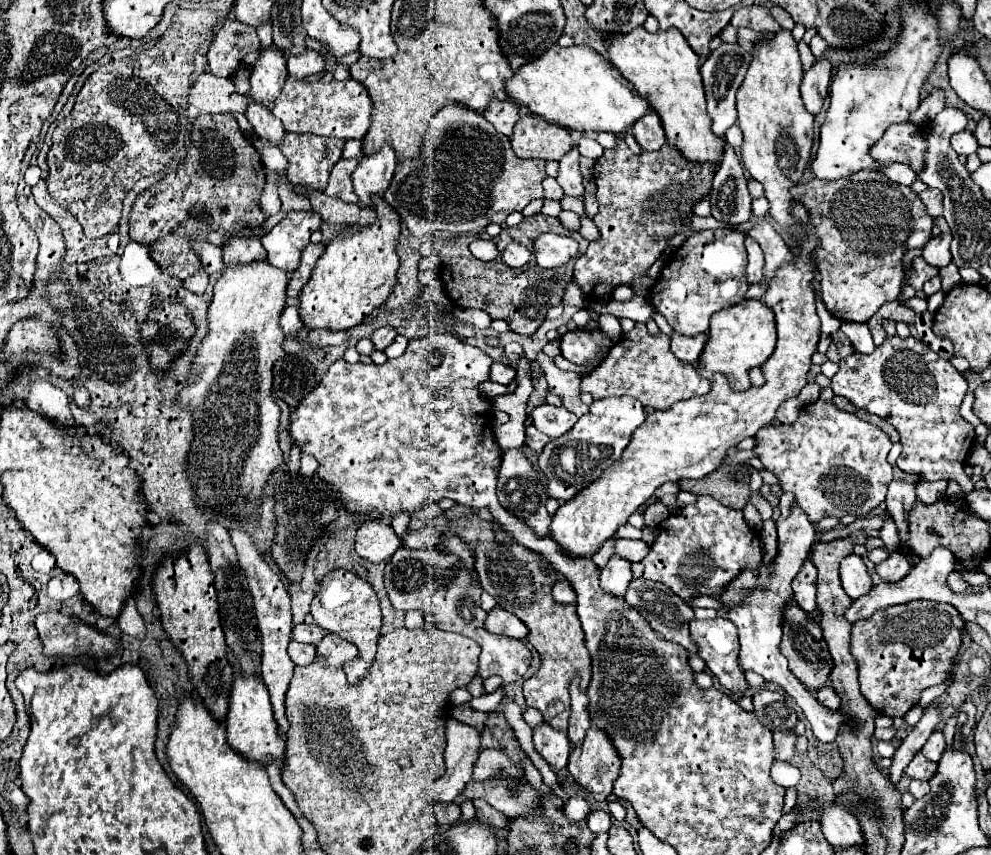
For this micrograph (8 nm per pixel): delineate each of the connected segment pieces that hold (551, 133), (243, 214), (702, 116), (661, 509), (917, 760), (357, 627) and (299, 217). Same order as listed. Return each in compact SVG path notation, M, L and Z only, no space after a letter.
M523 118L513 128L511 146L519 158L561 160L571 150L573 140L567 128L537 118Z
M201 114L193 120L191 146L187 156L157 184L137 194L131 214L129 214L129 236L131 240L147 246L151 258L161 266L161 270L177 280L185 280L201 268L199 258L189 246L189 238L223 244L227 236L257 236L261 238L261 224L265 220L259 208L259 194L265 186L265 168L259 160L253 144L243 136L239 124L231 114Z
M639 26L629 34L617 34L617 36L609 34L605 38L607 40L603 40L603 44L615 68L635 86L635 90L641 96L649 96L647 100L651 102L653 110L661 116L667 142L677 146L683 152L683 156L693 162L719 162L723 152L723 138L715 138L715 134L711 132L711 118L707 116L707 110L705 110L705 92L701 84L701 74L699 74L699 56L695 56L693 48L687 44L681 32L677 28L669 28L669 30L657 30L651 34L643 26Z
M653 502L647 510L645 510L645 524L647 526L657 526L663 518L667 518L669 516L669 508L665 506L665 504L661 504L661 502Z
M917 752L917 754L913 756L913 760L909 762L909 766L905 768L905 774L911 776L911 778L929 780L929 778L933 776L935 768L937 768L937 762L931 762L931 760L927 760L921 752Z
M349 570L329 572L319 582L319 592L315 594L311 602L311 616L317 626L357 646L358 654L345 665L345 673L348 680L363 678L373 664L373 658L377 652L379 628L381 628L381 608L379 608L379 600L371 584L367 584L365 580L361 580Z
M313 210L287 212L287 216L261 238L261 244L267 250L267 260L277 268L293 272L299 266L301 250L307 246L309 236L319 230L319 224L321 216Z

